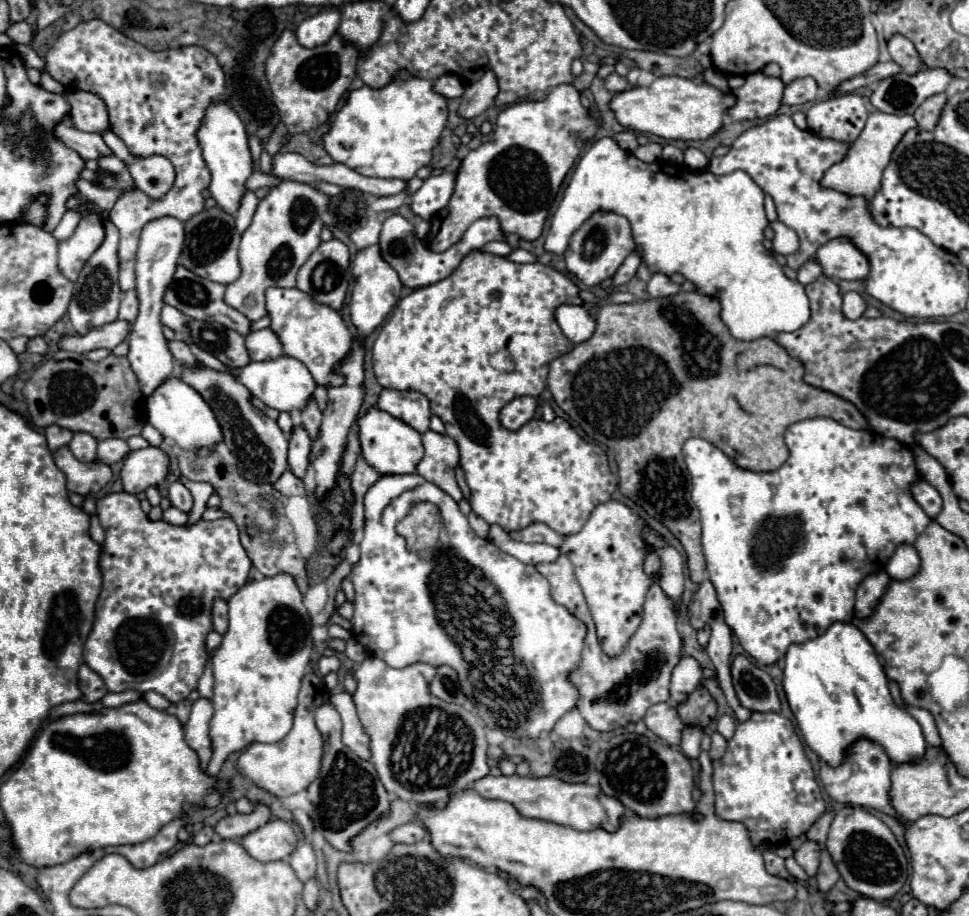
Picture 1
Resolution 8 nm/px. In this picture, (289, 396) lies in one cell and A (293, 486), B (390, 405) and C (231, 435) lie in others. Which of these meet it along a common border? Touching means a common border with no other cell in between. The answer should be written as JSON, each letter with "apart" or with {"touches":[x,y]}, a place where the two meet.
{"A":"apart","B":"apart","C":{"touches":[231,375]}}

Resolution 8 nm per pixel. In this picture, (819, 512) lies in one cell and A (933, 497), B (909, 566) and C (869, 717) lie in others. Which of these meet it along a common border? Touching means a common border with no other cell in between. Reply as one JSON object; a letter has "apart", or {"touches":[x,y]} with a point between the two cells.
{"A":{"touches":[917,501]},"B":{"touches":[894,552]},"C":{"touches":[812,637]}}

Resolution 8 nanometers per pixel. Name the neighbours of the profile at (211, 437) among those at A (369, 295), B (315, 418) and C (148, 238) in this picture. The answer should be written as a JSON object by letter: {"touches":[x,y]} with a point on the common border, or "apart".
{"A":"apart","B":"apart","C":{"touches":[159,384]}}

